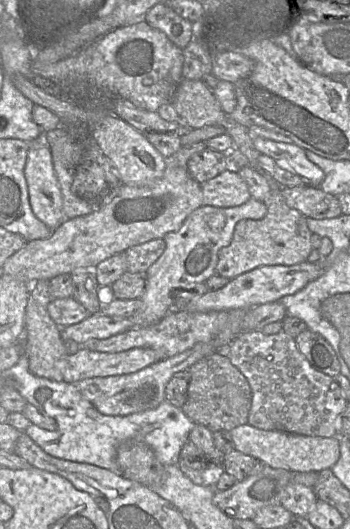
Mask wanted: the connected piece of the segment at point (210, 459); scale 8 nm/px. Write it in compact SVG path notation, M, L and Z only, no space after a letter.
M188 440L180 451L177 465L194 484L215 486L225 472L222 465L224 455L215 447L215 451L205 456L194 443Z

